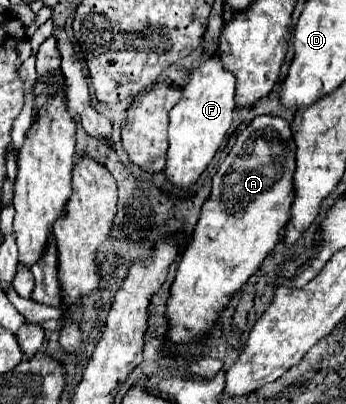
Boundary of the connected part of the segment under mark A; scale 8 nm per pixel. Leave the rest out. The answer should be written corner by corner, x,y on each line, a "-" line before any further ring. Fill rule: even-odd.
260,115
256,117
236,139
234,147
226,155
224,163
212,179
212,193
202,205
202,215
192,233
188,247
182,253
178,263
176,279
170,289
166,317
170,323
168,341
178,343
196,343
220,317
222,309
230,297
240,291
250,275
258,271
264,257
274,249
280,229
286,227
290,219
290,205
294,201
294,171
296,171
296,147
292,139
290,125
282,117

